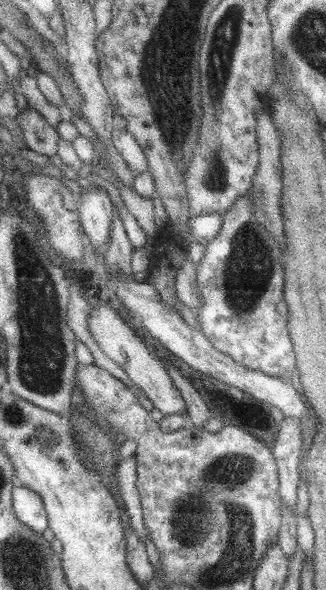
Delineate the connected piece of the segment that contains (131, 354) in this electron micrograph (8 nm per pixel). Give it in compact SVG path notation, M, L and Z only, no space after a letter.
M99 305L93 315L91 315L91 333L93 337L99 341L101 349L113 361L117 361L123 369L127 369L127 373L131 375L131 379L149 395L149 399L155 403L157 409L161 409L165 416L175 415L176 413L188 413L188 405L183 397L182 391L176 386L167 365L162 358L151 353L142 338L135 334L135 329L123 320L123 317L117 313L117 310L111 309L109 305Z

